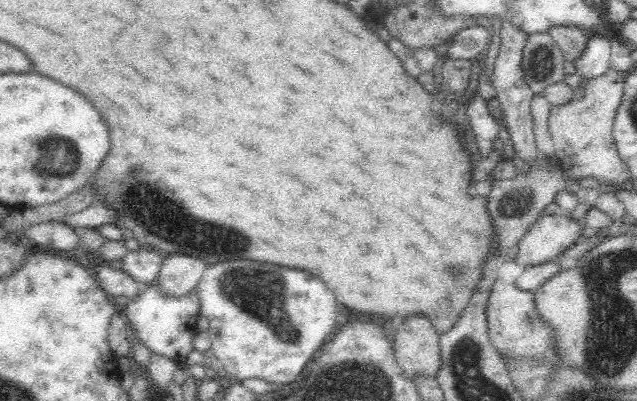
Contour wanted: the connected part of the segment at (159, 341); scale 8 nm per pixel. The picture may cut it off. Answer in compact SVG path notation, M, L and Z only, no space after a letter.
M162 282L148 283L144 291L138 292L127 303L124 315L129 319L134 334L142 338L142 342L150 351L170 356L177 360L185 359L194 351L194 339L198 335L198 317L202 313L202 300L197 288L184 294L174 294L164 288Z

